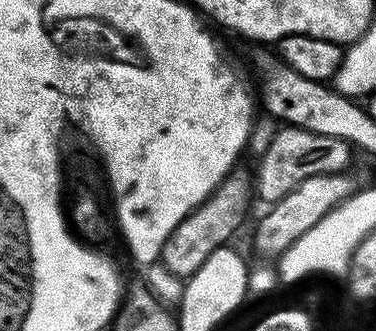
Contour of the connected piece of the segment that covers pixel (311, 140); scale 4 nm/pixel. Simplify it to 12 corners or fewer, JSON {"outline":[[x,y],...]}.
{"outline":[[284,127],[259,158],[267,203],[307,177],[339,174],[347,141]]}

